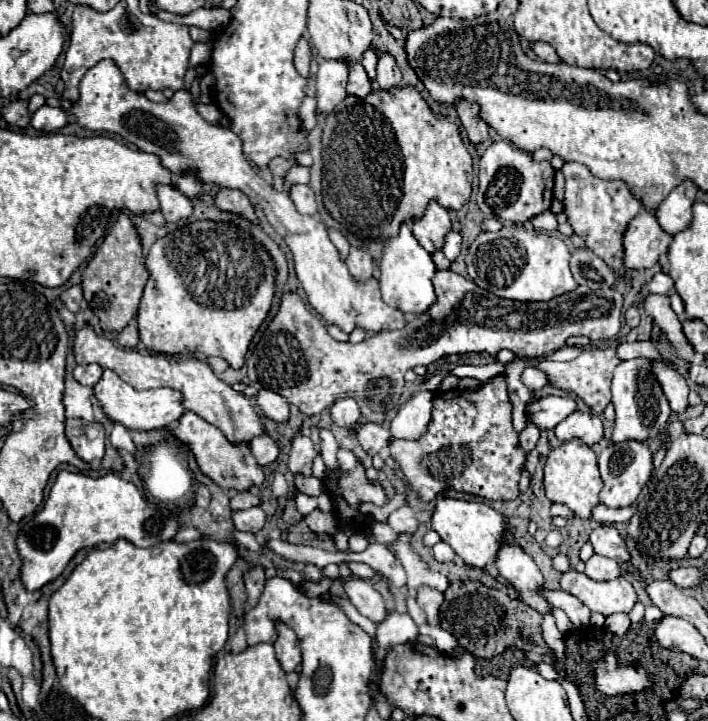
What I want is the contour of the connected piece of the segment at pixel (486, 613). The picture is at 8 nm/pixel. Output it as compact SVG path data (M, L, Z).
M457 582L451 584L445 592L445 602L441 606L441 628L451 632L459 644L479 658L493 658L509 646L519 646L523 652L549 654L545 640L541 636L543 616L533 608L527 608L517 598L511 598L505 592L487 588L479 582Z

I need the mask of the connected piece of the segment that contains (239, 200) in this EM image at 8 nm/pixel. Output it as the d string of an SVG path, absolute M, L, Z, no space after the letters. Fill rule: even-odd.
M223 188L223 190L215 196L215 202L217 202L217 206L219 206L221 210L239 214L239 216L247 218L251 224L259 224L257 214L255 214L255 208L253 208L251 200L249 200L243 192L231 190L231 188Z

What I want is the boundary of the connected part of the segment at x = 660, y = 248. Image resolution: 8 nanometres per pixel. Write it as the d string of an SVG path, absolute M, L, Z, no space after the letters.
M643 210L635 216L623 234L623 266L627 270L647 270L667 252L673 236L659 228L657 218Z

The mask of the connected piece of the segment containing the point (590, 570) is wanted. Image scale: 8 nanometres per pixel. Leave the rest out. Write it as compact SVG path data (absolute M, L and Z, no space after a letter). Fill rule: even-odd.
M593 554L587 560L585 574L593 580L613 580L619 576L619 562L605 558L605 556L599 556L599 554Z

